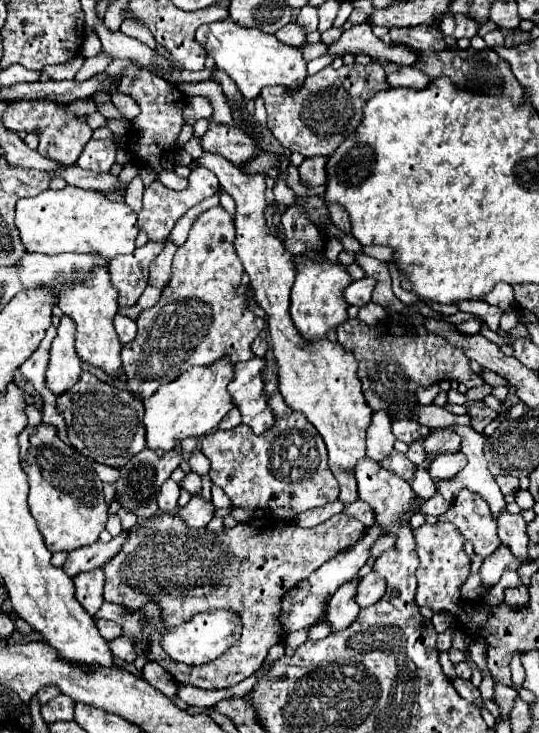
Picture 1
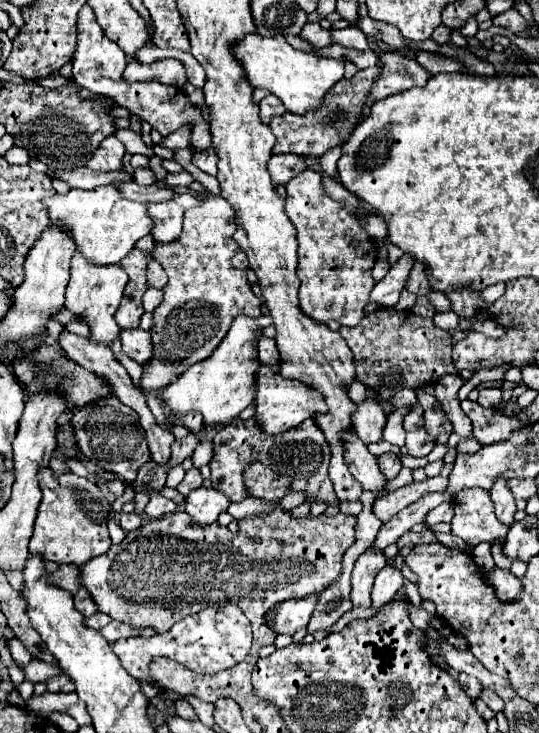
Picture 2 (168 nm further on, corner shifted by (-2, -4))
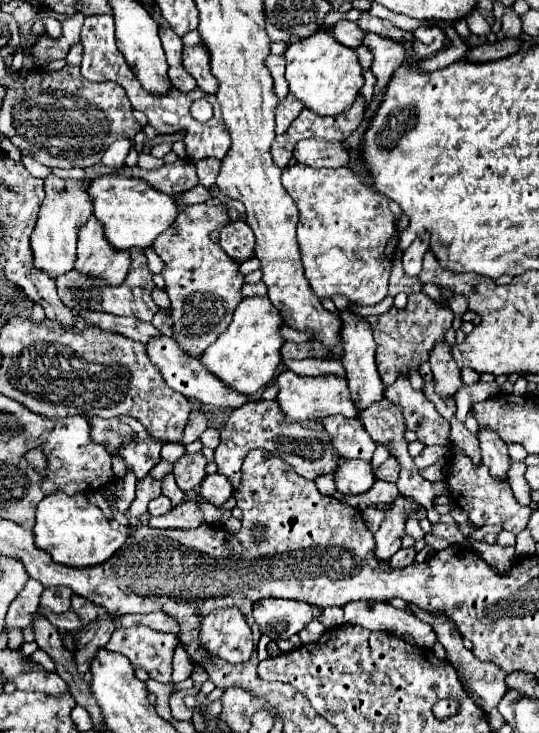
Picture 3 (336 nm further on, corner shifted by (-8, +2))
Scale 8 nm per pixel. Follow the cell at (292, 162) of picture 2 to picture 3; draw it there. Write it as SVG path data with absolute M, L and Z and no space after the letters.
M302 140L294 148L294 158L312 168L340 168L348 164L350 154L344 142Z

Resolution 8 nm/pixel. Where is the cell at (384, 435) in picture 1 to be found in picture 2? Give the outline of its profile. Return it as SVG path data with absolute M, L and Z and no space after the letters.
M368 398L364 404L358 406L358 410L352 414L352 426L358 434L358 438L364 444L370 442L382 442L382 432L386 426L386 414L376 404L376 400Z

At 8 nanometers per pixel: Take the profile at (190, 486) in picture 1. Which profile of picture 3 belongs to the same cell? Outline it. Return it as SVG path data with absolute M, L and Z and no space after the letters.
M196 452L196 454L184 454L180 460L174 462L174 478L176 478L176 484L180 486L182 492L188 492L188 490L194 490L200 486L200 482L204 480L206 472L206 458L202 452Z

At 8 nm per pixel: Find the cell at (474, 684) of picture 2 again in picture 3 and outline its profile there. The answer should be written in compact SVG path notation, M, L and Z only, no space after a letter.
M409 604L409 609L413 614L418 614L420 620L430 622L430 624L434 626L434 632L436 632L436 636L438 636L438 642L444 646L444 650L446 650L446 654L448 654L446 660L456 668L456 672L458 672L458 676L460 676L460 682L462 682L466 694L468 694L470 698L474 698L474 702L476 702L486 714L488 714L492 708L496 708L498 702L500 702L500 698L504 698L504 694L508 692L506 682L504 682L506 672L500 670L498 666L494 666L492 662L482 662L482 660L478 660L471 650L466 650L466 648L462 646L463 637L460 636L460 632L456 630L456 626L454 626L444 614L436 614L436 616L434 616L434 614L428 614L428 612L424 612L424 610L413 604Z

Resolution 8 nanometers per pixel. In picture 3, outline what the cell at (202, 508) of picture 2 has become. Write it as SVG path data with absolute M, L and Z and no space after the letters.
M222 474L206 476L204 482L200 484L200 494L214 506L222 506L232 496L232 492L234 492L232 484Z

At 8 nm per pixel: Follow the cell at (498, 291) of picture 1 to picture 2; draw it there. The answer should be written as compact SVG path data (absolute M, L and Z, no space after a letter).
M496 284L496 286L490 286L488 290L484 290L482 293L482 300L486 304L494 304L502 294L504 294L504 284Z

